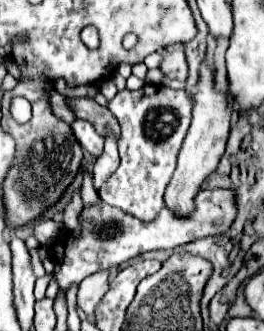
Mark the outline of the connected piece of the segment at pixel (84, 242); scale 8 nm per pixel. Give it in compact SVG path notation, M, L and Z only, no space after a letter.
M232 189L200 191L196 195L196 213L192 213L192 217L172 217L168 209L162 209L158 217L150 223L144 223L128 213L120 213L120 209L112 209L110 205L104 205L100 201L94 207L82 211L80 237L70 235L62 243L52 247L54 279L62 289L68 289L72 283L80 283L84 277L96 271L118 267L120 263L146 251L174 249L200 237L222 235L230 229L234 219L236 219L236 193Z

